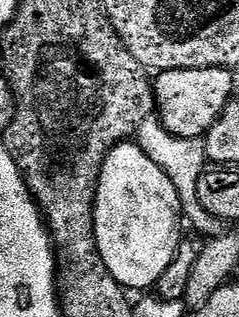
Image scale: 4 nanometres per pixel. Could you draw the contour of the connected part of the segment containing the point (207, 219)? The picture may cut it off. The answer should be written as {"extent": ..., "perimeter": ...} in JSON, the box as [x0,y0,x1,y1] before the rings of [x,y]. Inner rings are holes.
{"extent":[136,117,222,235],"perimeter":[[[150,117],[139,126],[136,133],[136,143],[145,153],[159,161],[172,177],[177,192],[181,196],[183,217],[191,222],[198,232],[207,235],[217,235],[222,228],[221,221],[204,209],[200,200],[199,178],[204,171],[206,162],[205,141],[199,137],[178,137],[170,132],[159,119]],[[204,162],[204,163],[203,163]]]}

